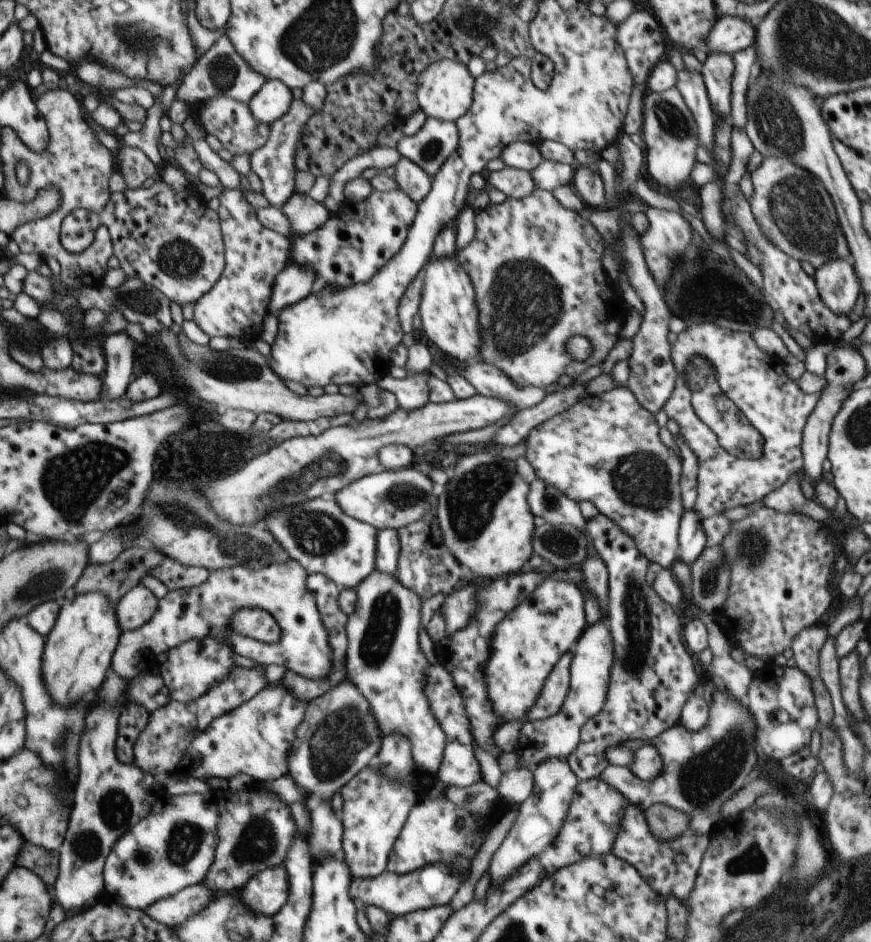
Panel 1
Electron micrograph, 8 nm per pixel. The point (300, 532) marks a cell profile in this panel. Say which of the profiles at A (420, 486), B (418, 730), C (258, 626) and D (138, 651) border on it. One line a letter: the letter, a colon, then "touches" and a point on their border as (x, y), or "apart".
A: touches (353, 517)
B: touches (363, 578)
C: apart
D: touches (299, 563)

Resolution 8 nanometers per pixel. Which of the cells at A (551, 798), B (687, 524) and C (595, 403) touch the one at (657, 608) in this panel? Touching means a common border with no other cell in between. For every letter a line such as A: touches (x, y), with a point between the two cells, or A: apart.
A: touches (571, 770)
B: apart
C: touches (627, 536)

